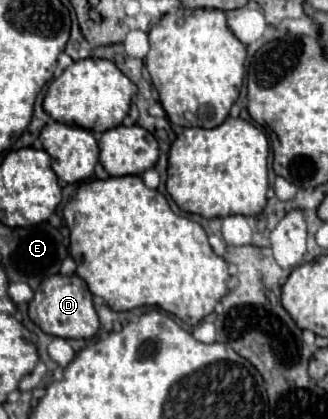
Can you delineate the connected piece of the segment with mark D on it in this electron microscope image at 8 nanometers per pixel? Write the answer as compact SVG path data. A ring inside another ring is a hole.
M55 274L45 278L37 288L33 300L29 302L29 318L45 334L59 336L59 338L93 338L99 330L99 318L91 302L91 292L87 284L75 274L71 276Z

